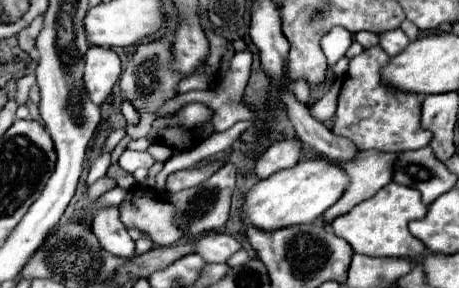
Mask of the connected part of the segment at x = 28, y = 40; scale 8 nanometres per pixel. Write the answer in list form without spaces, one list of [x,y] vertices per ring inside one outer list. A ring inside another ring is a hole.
[[[43,16],[35,18],[25,30],[21,30],[21,34],[17,34],[17,40],[19,40],[19,46],[21,46],[23,52],[27,52],[27,54],[33,52],[33,48],[35,48],[35,38],[39,36],[41,28],[43,28]]]

